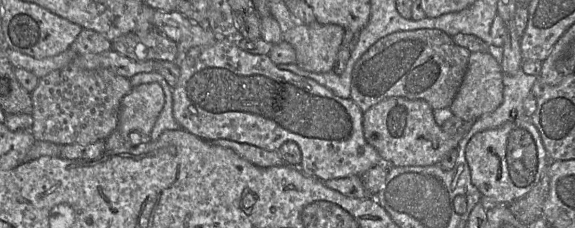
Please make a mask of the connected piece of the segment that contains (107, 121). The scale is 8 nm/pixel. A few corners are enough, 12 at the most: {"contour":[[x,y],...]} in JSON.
{"contour":[[68,66],[31,93],[37,141],[87,145],[117,129],[129,78]]}

